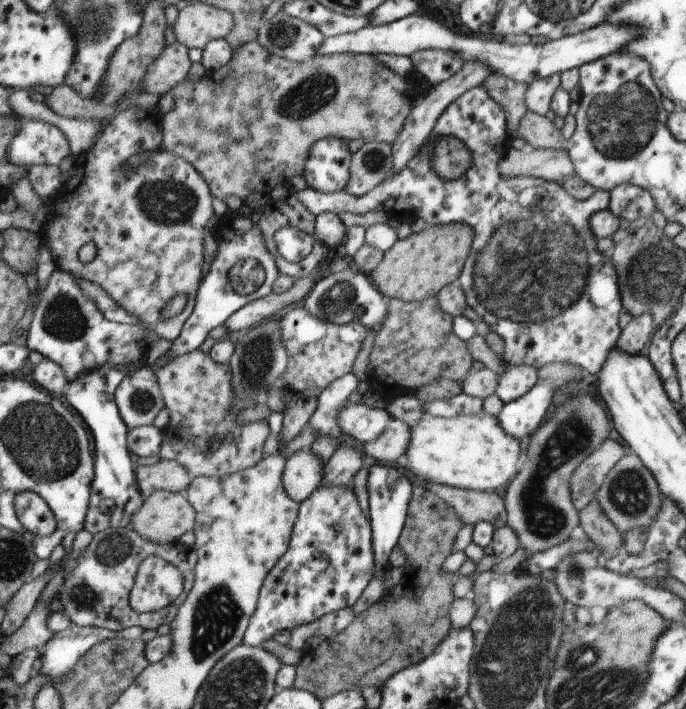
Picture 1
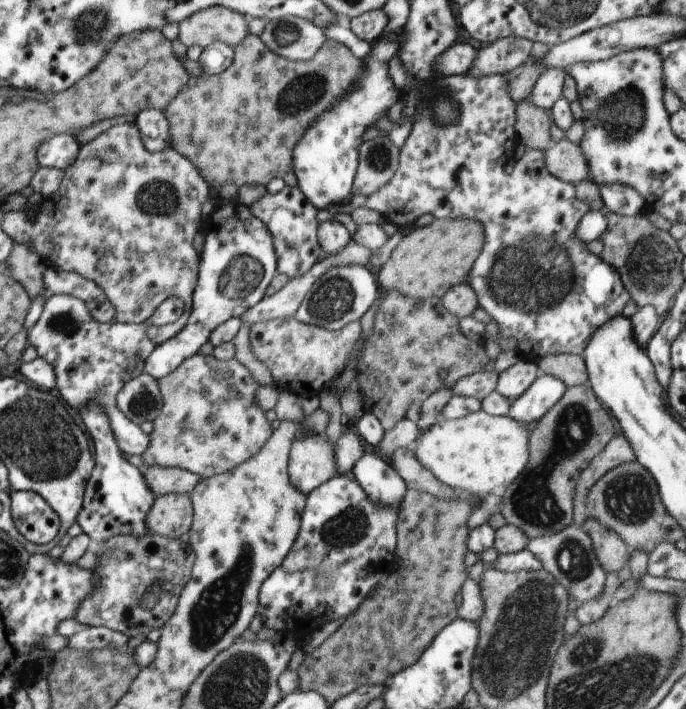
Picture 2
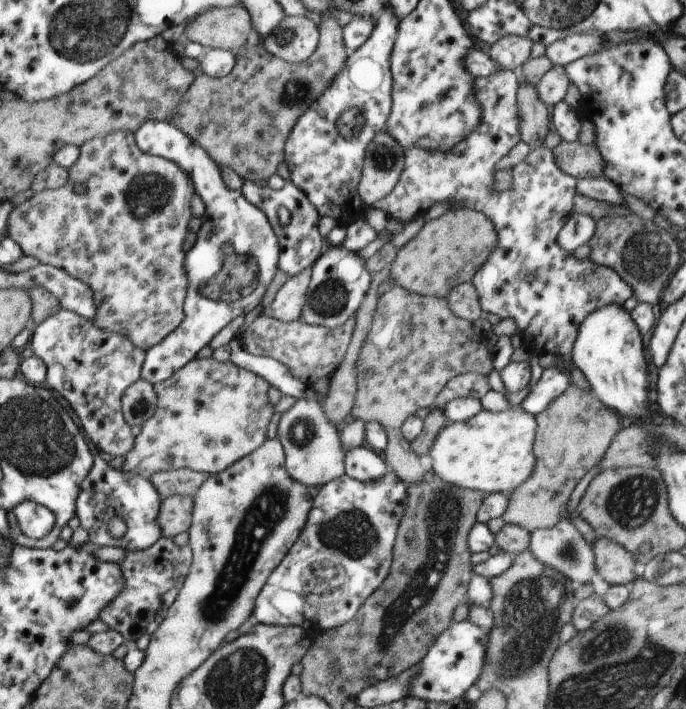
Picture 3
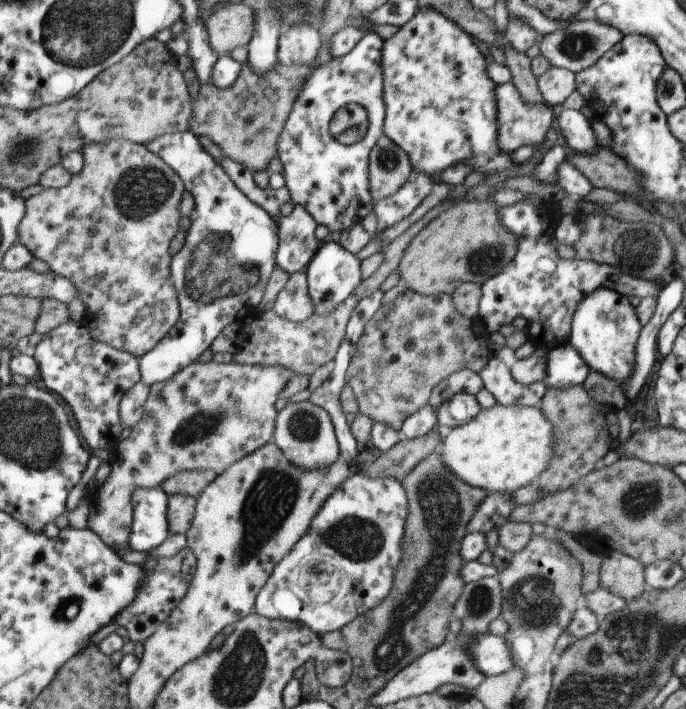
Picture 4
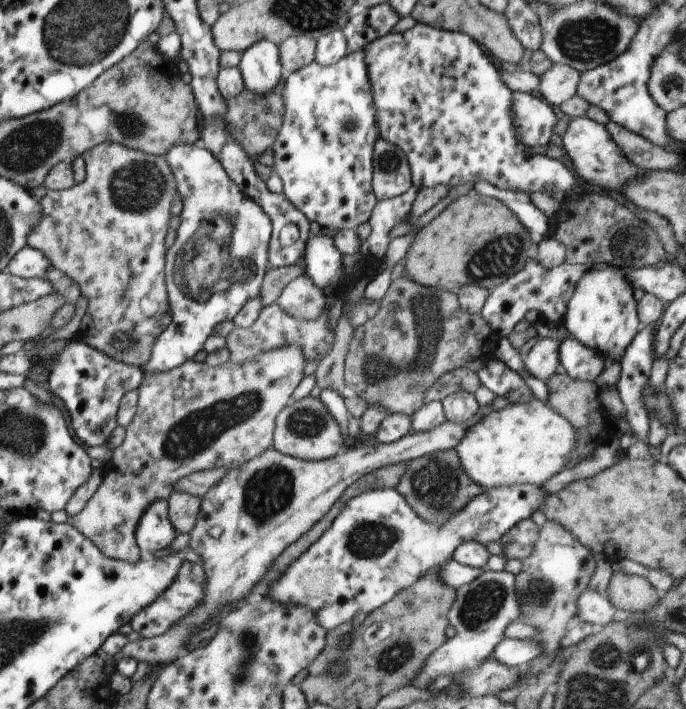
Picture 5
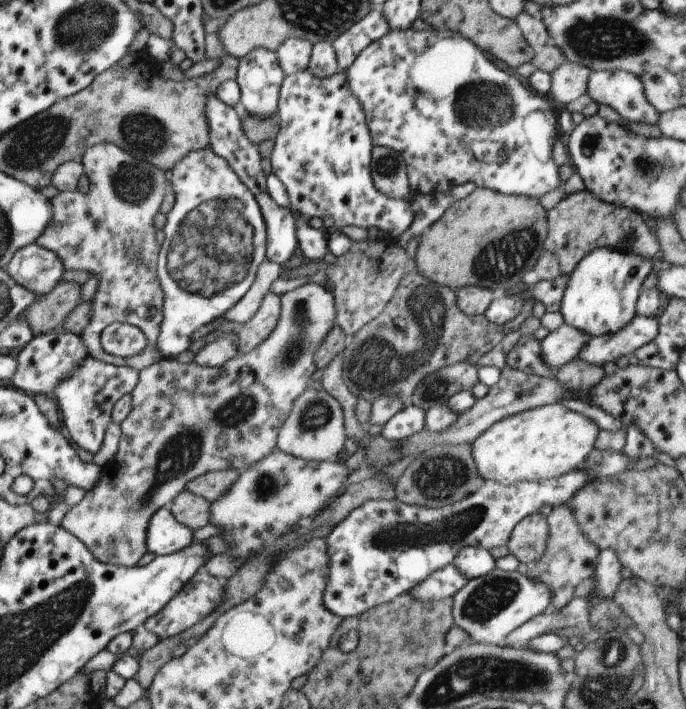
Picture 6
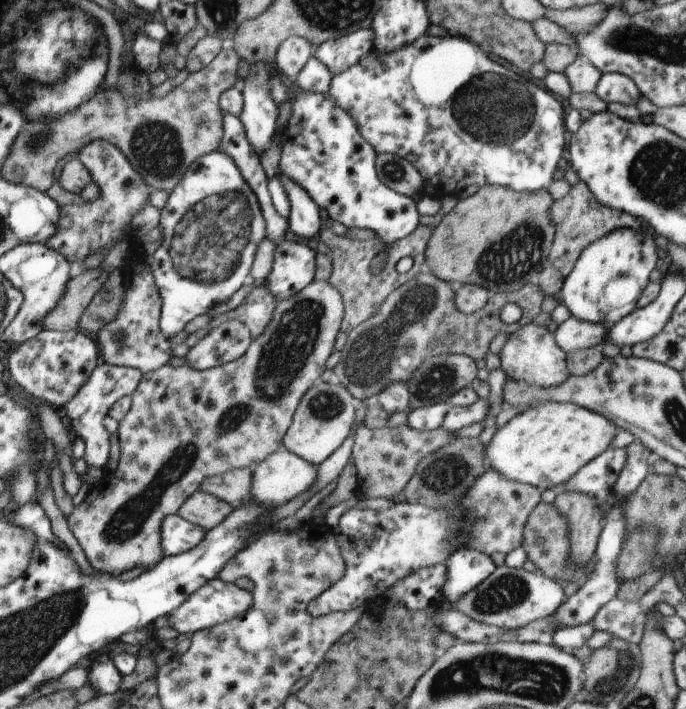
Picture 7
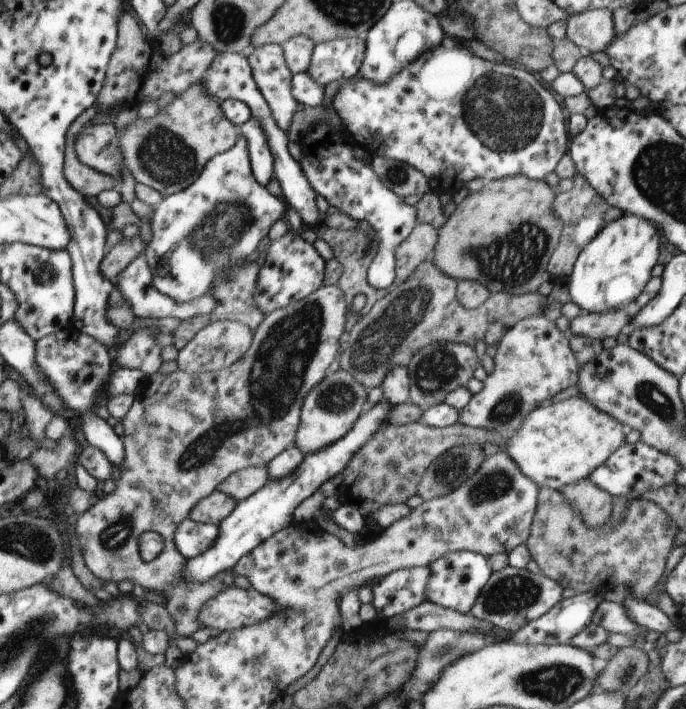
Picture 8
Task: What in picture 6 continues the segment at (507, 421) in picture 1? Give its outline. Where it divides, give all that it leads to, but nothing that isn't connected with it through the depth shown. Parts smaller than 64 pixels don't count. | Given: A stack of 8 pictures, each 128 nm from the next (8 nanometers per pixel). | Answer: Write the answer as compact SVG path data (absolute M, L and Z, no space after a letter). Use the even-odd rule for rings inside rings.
M636 314L628 326L614 334L589 337L577 358L586 364L603 366L606 362L616 362L622 356L632 357L635 350L656 338L659 331L658 317L658 314L648 318Z

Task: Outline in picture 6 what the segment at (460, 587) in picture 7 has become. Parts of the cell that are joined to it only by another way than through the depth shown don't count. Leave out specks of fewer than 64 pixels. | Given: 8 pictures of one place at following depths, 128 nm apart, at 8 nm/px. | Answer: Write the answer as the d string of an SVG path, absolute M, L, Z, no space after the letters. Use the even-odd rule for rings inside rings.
M466 547L454 557L452 564L458 572L462 572L462 576L474 580L496 569L495 560L485 548Z

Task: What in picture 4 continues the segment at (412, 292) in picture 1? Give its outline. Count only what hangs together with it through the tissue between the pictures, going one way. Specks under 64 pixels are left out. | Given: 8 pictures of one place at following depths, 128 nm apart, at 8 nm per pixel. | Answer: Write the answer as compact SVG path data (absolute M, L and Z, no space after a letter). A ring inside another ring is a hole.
M493 199L460 201L439 216L431 220L410 242L399 263L398 272L401 282L406 284L412 292L424 296L432 294L449 294L464 283L484 284L486 280L498 276L504 266L512 262L518 250L516 236L500 222L498 205Z

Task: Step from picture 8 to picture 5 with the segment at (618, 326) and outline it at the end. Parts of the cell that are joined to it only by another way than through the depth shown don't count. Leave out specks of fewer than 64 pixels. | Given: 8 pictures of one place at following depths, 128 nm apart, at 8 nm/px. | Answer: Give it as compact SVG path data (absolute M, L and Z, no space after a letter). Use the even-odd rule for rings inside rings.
M539 337L532 349L523 356L524 370L538 380L547 381L560 370L560 344L562 340Z

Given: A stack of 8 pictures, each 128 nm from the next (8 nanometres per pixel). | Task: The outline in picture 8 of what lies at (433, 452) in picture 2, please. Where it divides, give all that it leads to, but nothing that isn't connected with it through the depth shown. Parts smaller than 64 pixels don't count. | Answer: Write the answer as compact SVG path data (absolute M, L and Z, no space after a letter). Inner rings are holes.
M577 395L530 412L518 432L508 438L503 450L539 489L548 486L560 491L563 486L590 476L597 466L602 466L610 454L625 444L627 433L624 424L614 416Z

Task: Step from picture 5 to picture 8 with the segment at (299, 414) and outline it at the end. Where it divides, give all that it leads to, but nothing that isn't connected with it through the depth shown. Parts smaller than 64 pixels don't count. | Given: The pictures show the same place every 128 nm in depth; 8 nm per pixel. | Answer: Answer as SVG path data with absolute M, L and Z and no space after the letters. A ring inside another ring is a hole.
M339 369L332 374L327 374L303 400L294 445L304 456L308 456L346 436L348 430L352 430L360 414L367 408L367 392L366 388L358 384L352 378L352 374L346 370Z

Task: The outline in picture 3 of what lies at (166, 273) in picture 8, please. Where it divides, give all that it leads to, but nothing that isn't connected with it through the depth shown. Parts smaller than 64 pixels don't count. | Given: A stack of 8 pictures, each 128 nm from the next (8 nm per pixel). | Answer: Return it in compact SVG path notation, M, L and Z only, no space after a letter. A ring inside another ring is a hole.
M144 122L135 132L138 145L149 155L176 162L191 175L195 193L202 198L206 212L196 234L198 242L184 258L188 278L184 300L184 320L160 346L146 351L142 378L155 385L167 381L186 366L218 332L234 318L245 316L261 304L264 293L278 272L280 247L266 214L250 204L240 190L233 191L222 180L221 167L204 148L172 122Z

